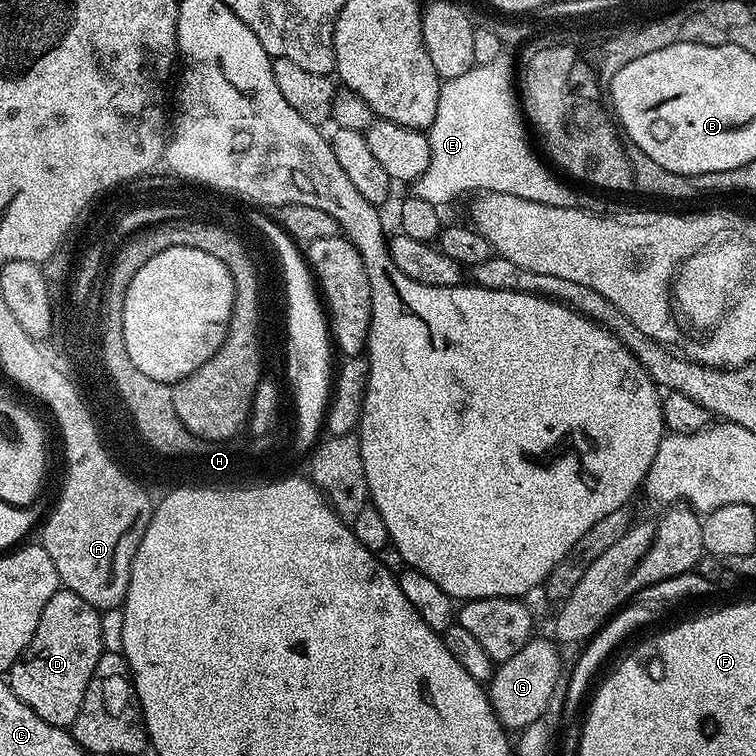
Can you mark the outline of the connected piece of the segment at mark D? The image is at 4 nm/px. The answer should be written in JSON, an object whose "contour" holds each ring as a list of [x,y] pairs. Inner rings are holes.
{"contour":[[[61,587],[54,598],[46,602],[46,610],[42,610],[42,618],[38,618],[38,630],[34,630],[30,646],[7,672],[6,679],[14,694],[26,702],[42,722],[71,729],[74,718],[78,718],[94,666],[98,666],[98,658],[105,652],[100,617],[101,613],[92,608],[90,602]]]}

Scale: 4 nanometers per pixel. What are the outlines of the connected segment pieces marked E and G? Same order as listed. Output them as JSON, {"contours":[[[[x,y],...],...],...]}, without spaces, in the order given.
{"contours":[[[[503,52],[494,58],[494,62],[478,64],[466,74],[441,83],[438,94],[438,114],[434,114],[434,122],[426,129],[430,142],[430,162],[424,173],[411,185],[411,195],[426,198],[426,202],[437,206],[445,206],[444,204],[450,203],[455,196],[460,196],[463,192],[472,192],[471,194],[501,192],[514,194],[514,198],[526,198],[526,202],[542,202],[542,206],[577,207],[578,201],[572,193],[571,186],[563,184],[555,176],[557,173],[543,159],[540,161],[536,157],[536,152],[528,141],[529,129],[526,127],[522,105],[518,99],[517,89],[514,87],[514,76],[512,80],[514,58],[512,60],[509,54]]],[[[551,639],[549,640],[528,640],[526,646],[522,646],[522,650],[514,654],[514,658],[503,661],[495,669],[492,679],[486,684],[488,701],[492,703],[494,714],[505,729],[524,729],[548,712],[548,703],[551,702],[552,695],[556,692],[556,683],[560,680],[559,650],[561,651]]]]}

